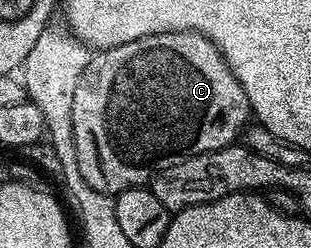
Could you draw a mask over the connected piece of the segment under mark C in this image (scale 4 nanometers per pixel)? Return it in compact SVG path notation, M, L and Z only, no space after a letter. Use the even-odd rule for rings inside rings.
M174 31L173 33L157 33L149 37L141 37L137 41L129 41L125 45L96 50L90 56L86 69L81 73L73 98L73 138L76 141L77 165L81 168L81 177L85 177L85 181L89 185L93 185L93 189L114 197L120 191L129 190L130 187L150 184L158 172L165 170L172 163L232 146L238 140L235 138L238 135L240 138L244 134L251 118L251 105L245 97L245 89L241 89L237 77L229 69L221 52L213 45L213 41L209 41L196 31Z

